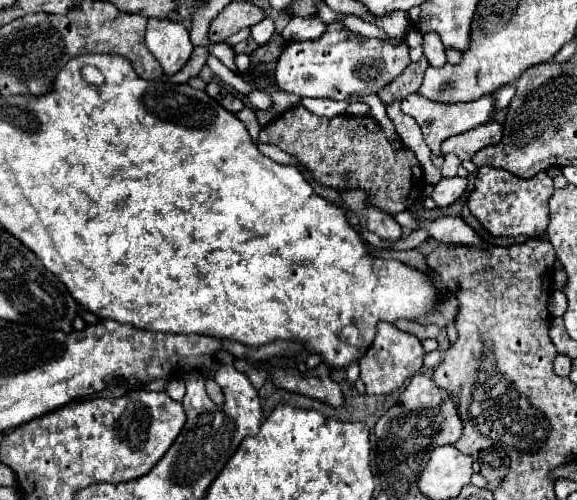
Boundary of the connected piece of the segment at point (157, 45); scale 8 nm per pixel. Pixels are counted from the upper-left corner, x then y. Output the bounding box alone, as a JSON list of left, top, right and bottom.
[146,18,192,74]

